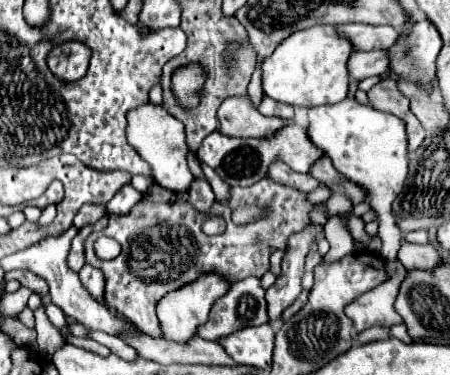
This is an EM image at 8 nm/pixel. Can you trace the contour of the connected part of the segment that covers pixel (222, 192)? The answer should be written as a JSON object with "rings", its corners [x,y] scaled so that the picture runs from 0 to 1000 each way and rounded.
{"rings":[[[447,435],[447,445],[451,445],[451,461],[456,461],[456,472],[464,477],[464,488],[469,488],[469,499],[473,499],[478,531],[482,531],[487,541],[504,541],[504,531],[509,531],[509,499],[504,499],[504,488],[491,483],[491,472],[478,467],[478,456],[473,456],[469,445],[456,445],[451,435]]]}

